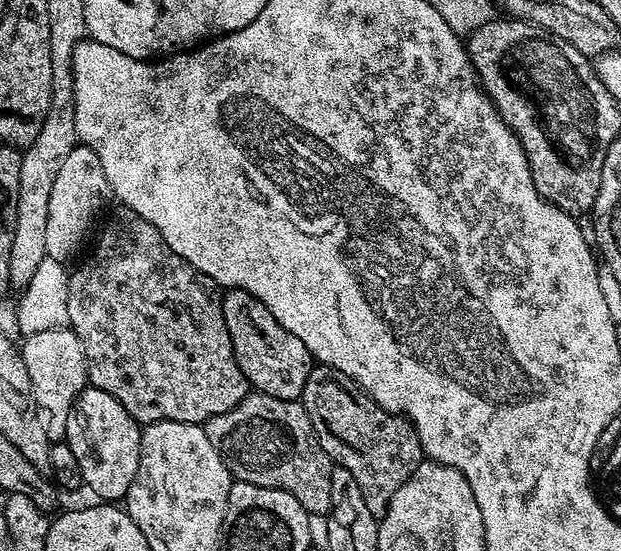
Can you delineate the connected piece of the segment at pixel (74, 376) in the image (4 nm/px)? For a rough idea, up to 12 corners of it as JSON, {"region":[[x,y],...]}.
{"region":[[69,327],[21,342],[28,392],[51,443],[88,385]]}

